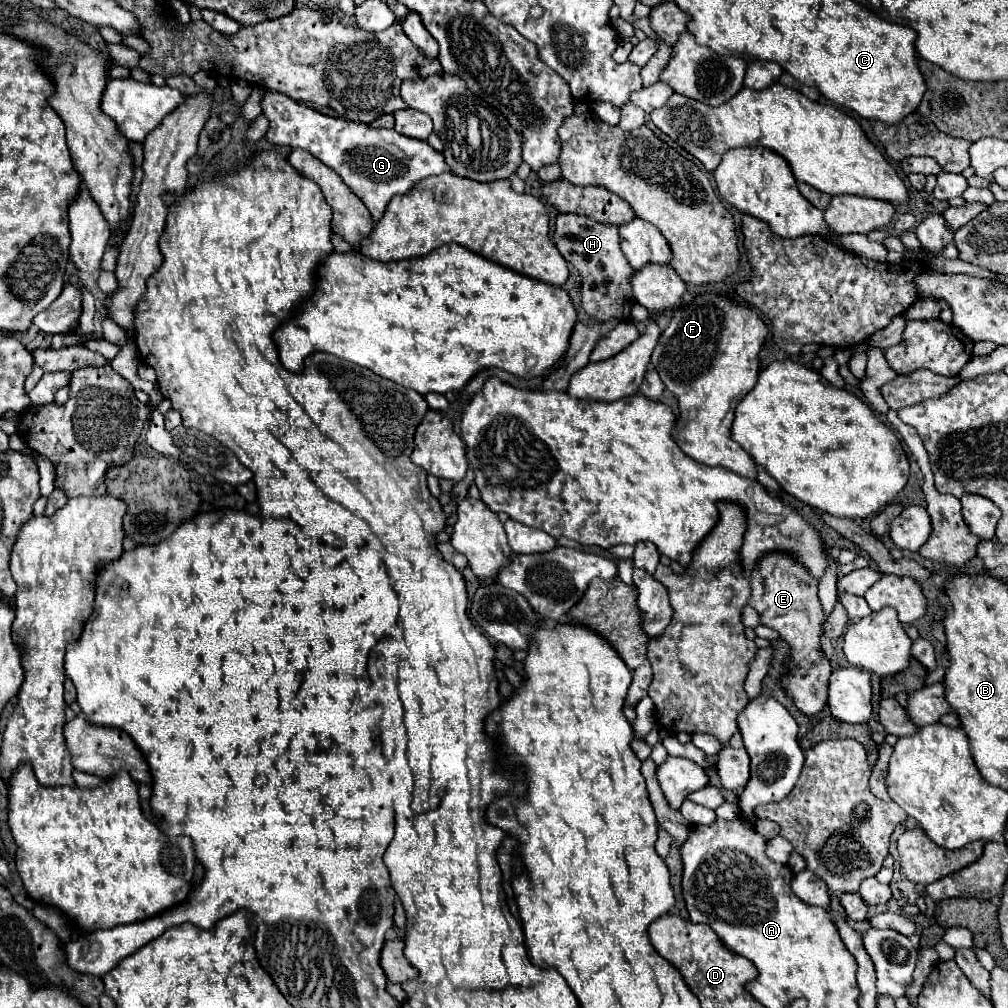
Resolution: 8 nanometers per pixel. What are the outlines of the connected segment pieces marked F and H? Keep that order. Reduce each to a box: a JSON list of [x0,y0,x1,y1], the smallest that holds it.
[[651,286,765,478],[553,214,635,322]]

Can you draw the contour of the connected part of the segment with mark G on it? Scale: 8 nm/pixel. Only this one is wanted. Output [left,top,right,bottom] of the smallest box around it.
[261,88,449,222]

